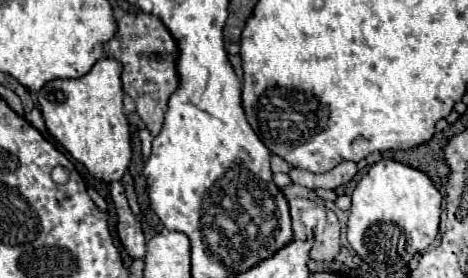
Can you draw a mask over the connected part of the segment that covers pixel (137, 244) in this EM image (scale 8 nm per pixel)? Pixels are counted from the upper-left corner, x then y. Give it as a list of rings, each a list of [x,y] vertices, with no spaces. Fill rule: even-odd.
[[[120,181],[112,183],[110,195],[112,195],[112,201],[116,205],[116,213],[118,213],[120,243],[126,247],[126,251],[134,259],[144,257],[146,255],[146,239],[142,233],[142,225],[140,225],[140,219],[130,211],[128,201],[126,201],[126,193],[124,193],[124,187]]]

